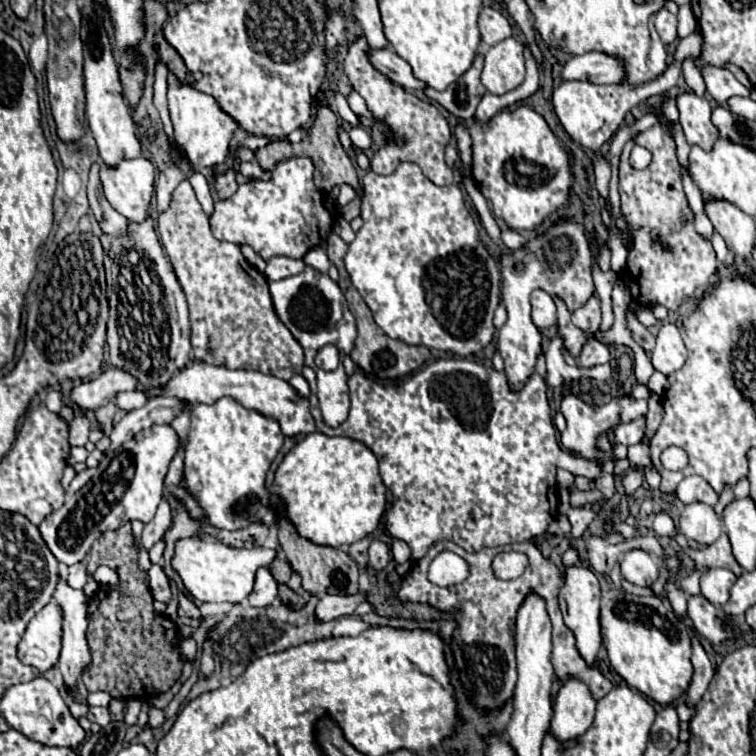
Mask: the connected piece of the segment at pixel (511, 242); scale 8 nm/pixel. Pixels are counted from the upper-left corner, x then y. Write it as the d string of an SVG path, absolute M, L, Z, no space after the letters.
M502 227L502 241L506 243L506 247L510 249L524 249L528 245L528 239L524 239L520 233Z

